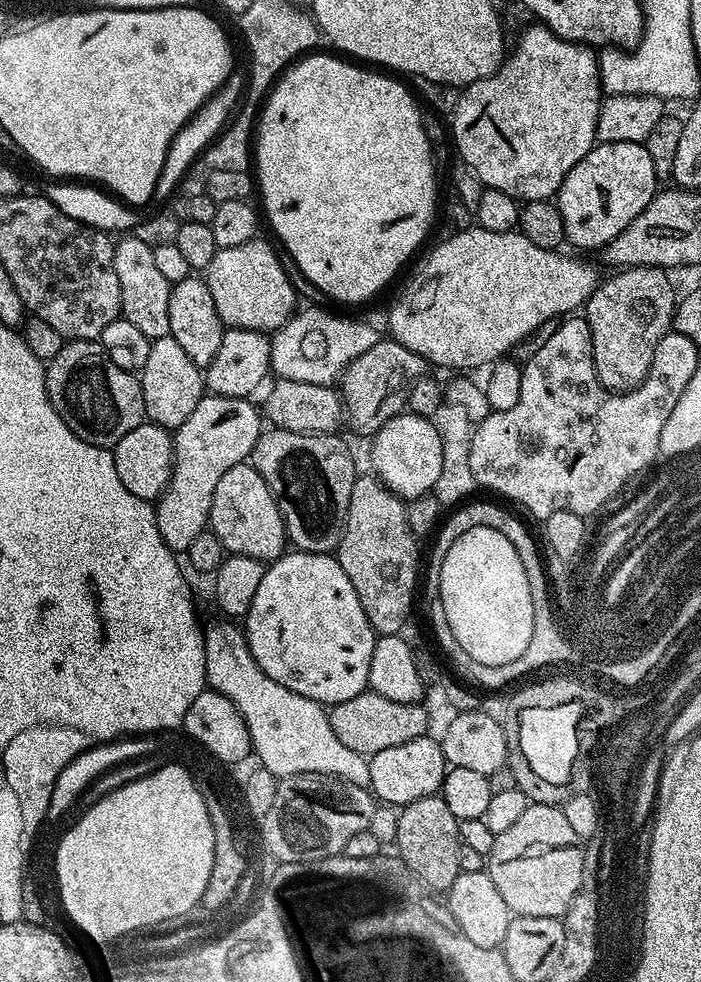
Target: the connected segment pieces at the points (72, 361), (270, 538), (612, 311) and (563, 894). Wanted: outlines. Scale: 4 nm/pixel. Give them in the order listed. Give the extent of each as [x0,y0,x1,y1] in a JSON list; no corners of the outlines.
[[44,340,145,448],[208,462,286,562],[586,268,678,392],[486,803,585,917]]

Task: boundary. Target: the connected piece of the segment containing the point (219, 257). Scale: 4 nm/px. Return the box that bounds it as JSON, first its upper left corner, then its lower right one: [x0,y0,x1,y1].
[206,238,297,334]

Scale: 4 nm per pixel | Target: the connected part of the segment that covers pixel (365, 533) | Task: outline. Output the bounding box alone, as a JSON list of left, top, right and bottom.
[334,475,422,636]

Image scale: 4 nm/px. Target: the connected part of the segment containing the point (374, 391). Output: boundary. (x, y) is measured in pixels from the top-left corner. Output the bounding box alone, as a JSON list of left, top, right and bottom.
[338,338,426,438]

